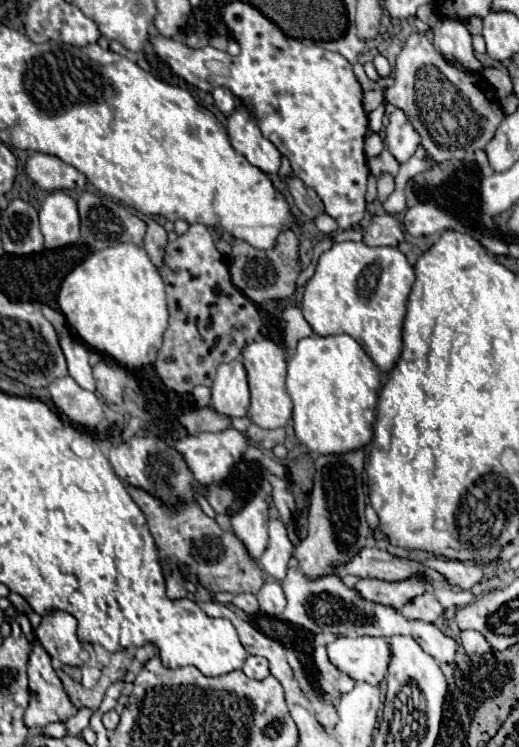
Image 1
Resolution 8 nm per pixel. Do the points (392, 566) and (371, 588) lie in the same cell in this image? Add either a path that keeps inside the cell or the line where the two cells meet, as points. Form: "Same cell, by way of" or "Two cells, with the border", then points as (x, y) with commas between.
Two cells, with the border (360, 578), (381, 579), (385, 582), (400, 582), (402, 579), (422, 576), (425, 577), (426, 581), (429, 582), (429, 584), (432, 586)

